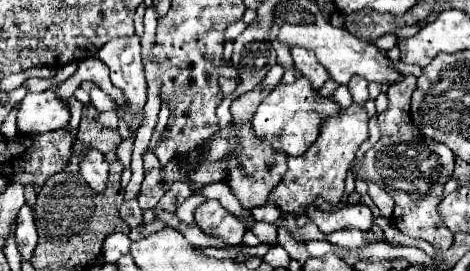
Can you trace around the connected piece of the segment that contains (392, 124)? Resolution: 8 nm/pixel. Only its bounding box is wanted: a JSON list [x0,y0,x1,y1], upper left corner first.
[352,77,454,251]

